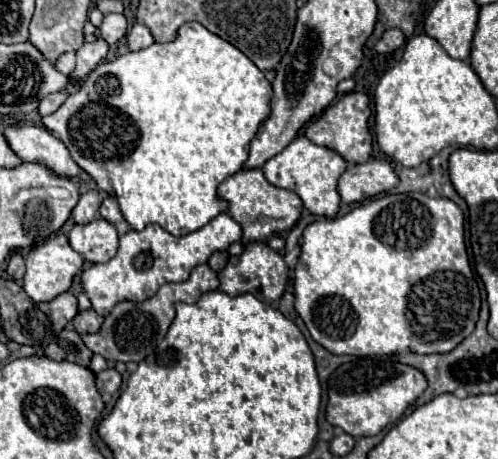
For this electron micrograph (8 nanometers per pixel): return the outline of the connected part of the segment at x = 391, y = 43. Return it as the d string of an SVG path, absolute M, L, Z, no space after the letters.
M388 29L388 31L384 31L382 39L376 43L374 49L376 49L378 53L392 53L392 51L396 51L398 47L402 47L404 41L406 41L406 37L404 37L404 33L402 33L400 29Z

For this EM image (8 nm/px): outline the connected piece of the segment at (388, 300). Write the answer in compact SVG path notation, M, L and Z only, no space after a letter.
M394 193L380 199L372 199L344 217L314 221L304 229L302 235L302 253L298 257L298 265L294 271L294 289L296 289L296 311L304 319L312 339L320 343L324 349L328 349L334 355L354 355L354 357L366 357L366 355L392 355L402 351L412 351L418 355L432 355L432 353L450 353L460 345L472 331L478 321L480 313L480 289L474 279L474 273L470 269L466 245L464 245L464 213L462 209L444 197L428 197L424 193Z

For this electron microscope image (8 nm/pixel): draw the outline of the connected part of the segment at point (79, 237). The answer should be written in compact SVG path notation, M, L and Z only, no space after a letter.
M96 219L86 225L74 225L70 235L70 245L90 263L104 263L116 255L118 233L106 219Z

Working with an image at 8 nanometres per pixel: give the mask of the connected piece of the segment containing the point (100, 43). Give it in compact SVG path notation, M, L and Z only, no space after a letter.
M96 39L92 43L84 43L80 49L78 49L78 55L76 55L76 69L74 73L70 73L72 79L82 79L86 77L108 53L108 43L104 39Z

